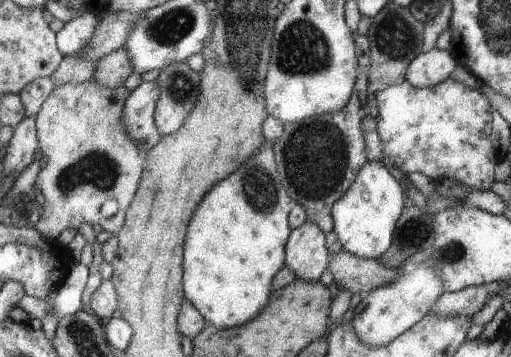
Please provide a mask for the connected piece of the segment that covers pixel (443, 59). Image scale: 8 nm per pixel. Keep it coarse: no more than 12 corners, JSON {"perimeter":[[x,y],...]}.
{"perimeter":[[450,49],[421,52],[406,71],[416,88],[444,82],[459,63]]}

